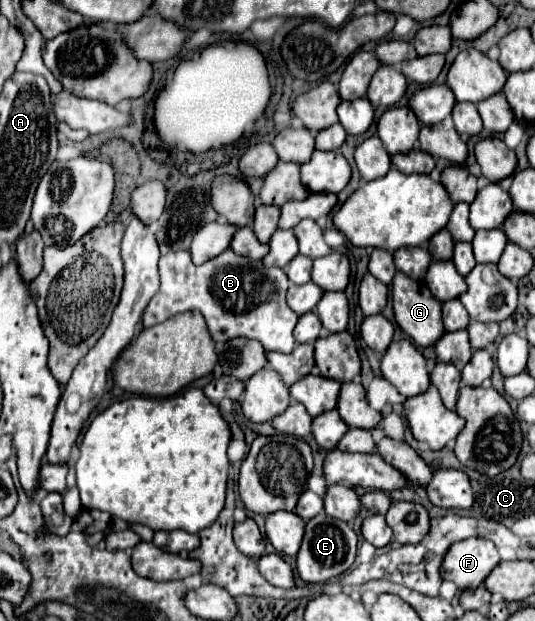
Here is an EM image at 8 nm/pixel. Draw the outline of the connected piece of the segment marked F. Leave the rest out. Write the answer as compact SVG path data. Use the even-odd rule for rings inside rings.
M470 537L450 547L444 557L442 577L456 583L458 589L476 589L484 583L494 567L500 565L498 549L492 541L482 537Z

